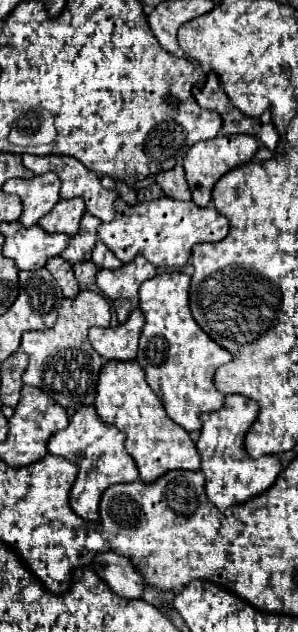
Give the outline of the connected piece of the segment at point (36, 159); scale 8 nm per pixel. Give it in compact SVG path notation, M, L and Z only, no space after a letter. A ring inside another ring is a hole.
M24 154L22 156L22 162L26 168L30 168L34 174L46 174L46 172L56 172L58 178L62 180L62 190L60 190L60 196L62 198L76 198L80 196L84 202L86 202L86 210L100 218L102 222L108 222L114 218L116 210L114 210L114 200L118 198L118 192L114 190L106 190L102 184L100 184L100 176L94 174L92 170L84 168L82 162L76 162L76 158L72 156L60 156L60 154L48 154L48 156L34 156L34 154Z

